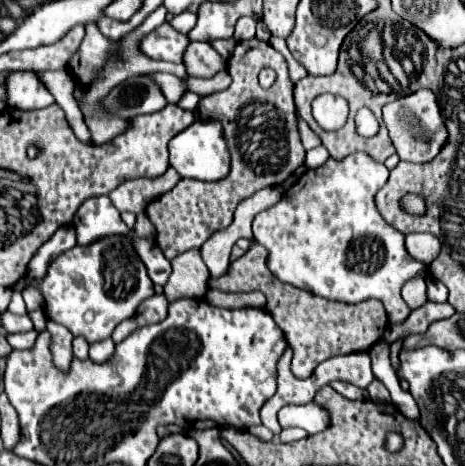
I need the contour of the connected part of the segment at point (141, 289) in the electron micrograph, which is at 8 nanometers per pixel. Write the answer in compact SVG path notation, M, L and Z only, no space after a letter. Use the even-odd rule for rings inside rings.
M105 236L87 246L75 246L69 252L63 252L53 260L47 276L39 280L39 284L43 286L47 318L67 326L73 336L83 334L89 344L111 336L121 320L133 316L137 306L155 294L145 264L125 236ZM87 310L95 312L93 322L83 320Z

